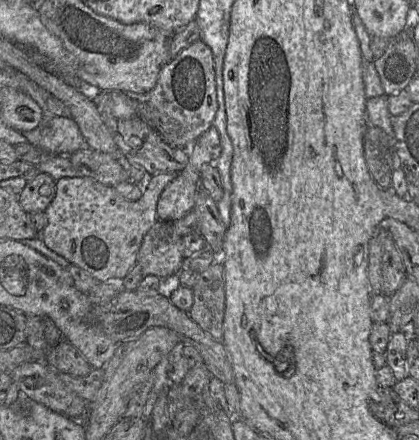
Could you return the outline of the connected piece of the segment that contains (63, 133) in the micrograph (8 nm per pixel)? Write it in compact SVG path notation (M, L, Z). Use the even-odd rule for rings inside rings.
M54 115L44 121L43 116L38 127L21 133L29 143L44 153L68 155L87 147L77 123L72 118Z

